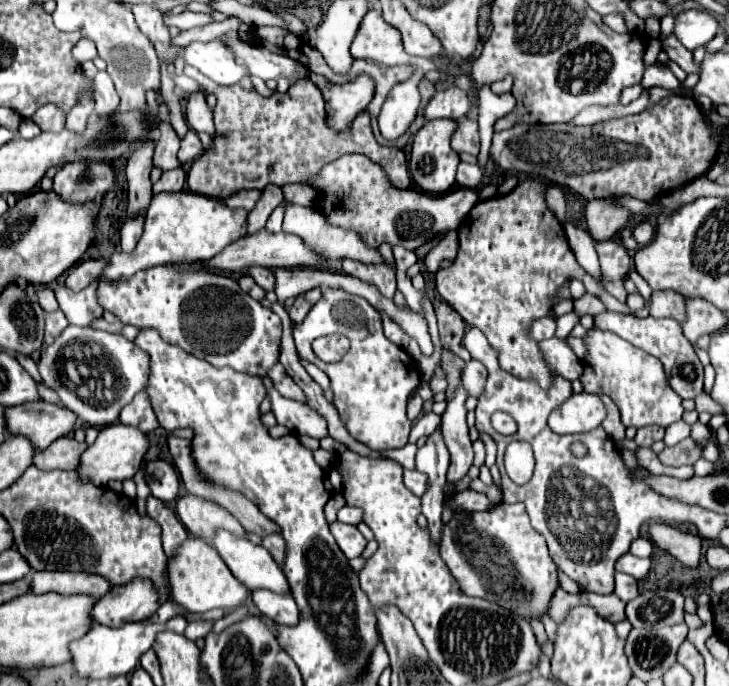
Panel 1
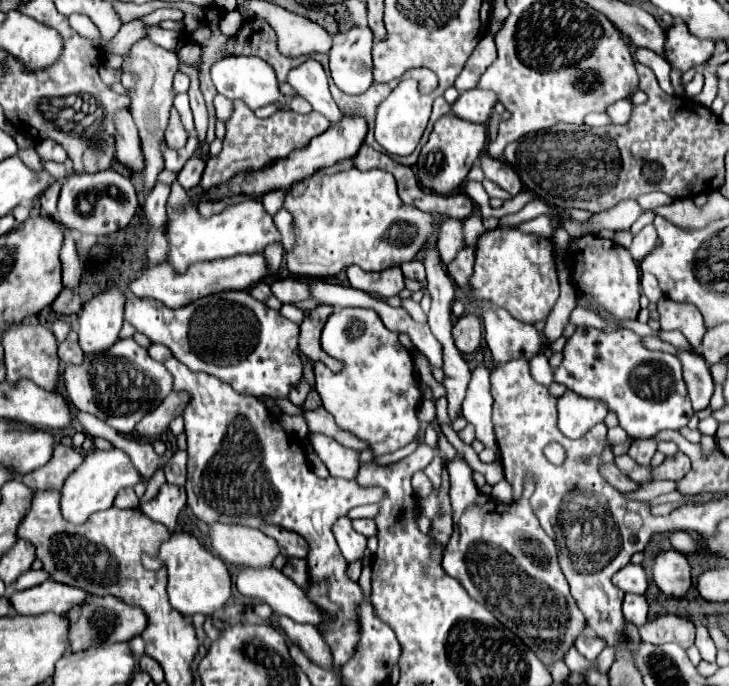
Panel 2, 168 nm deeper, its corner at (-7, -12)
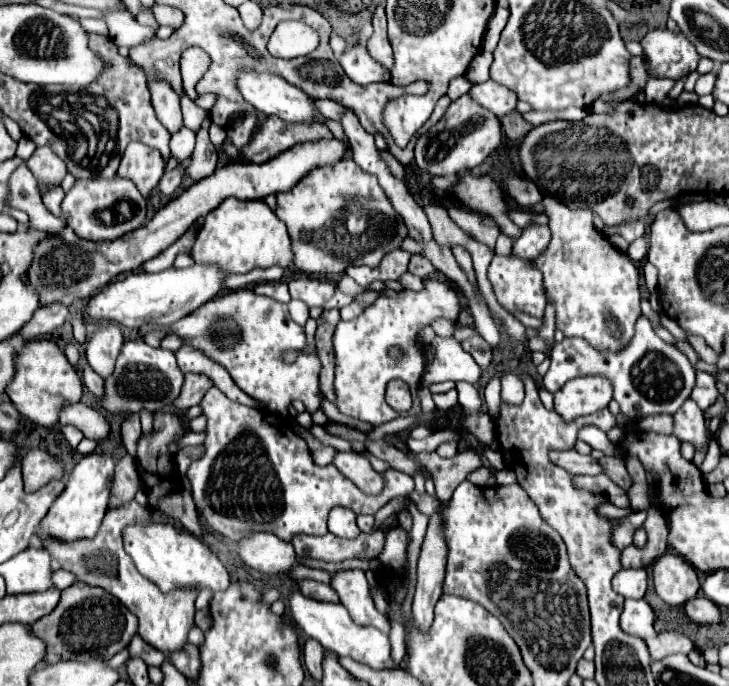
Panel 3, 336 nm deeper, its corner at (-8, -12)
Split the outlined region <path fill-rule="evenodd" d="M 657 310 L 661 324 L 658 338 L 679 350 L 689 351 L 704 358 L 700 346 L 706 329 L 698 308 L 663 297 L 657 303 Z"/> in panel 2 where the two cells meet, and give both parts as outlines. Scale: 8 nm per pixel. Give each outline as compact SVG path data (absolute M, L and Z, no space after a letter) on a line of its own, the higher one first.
M663 297L657 303L657 310L661 330L679 330L689 344L700 351L706 329L701 312L695 305L673 302Z
M659 330L658 332L658 338L660 338L660 340L670 343L679 350L689 351L695 353L701 358L704 358L699 350L695 350L695 348L693 348L691 344L689 344L687 338L685 338L682 332L679 332L679 330Z

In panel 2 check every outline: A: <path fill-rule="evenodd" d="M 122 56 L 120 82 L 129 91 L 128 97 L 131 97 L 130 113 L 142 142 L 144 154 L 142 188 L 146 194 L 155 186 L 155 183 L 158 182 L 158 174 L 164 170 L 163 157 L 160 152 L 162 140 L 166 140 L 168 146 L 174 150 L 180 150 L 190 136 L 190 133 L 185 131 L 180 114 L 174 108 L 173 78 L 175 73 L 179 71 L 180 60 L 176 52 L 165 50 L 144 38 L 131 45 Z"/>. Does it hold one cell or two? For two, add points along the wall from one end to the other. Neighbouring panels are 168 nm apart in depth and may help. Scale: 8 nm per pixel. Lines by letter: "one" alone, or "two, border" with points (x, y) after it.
A: two, border (173, 107), (168, 114), (166, 127), (163, 132), (164, 139)

